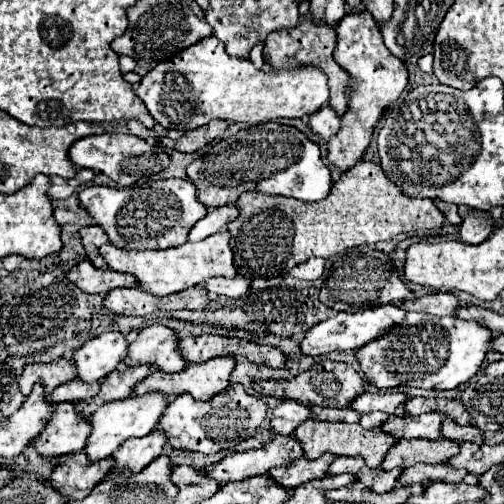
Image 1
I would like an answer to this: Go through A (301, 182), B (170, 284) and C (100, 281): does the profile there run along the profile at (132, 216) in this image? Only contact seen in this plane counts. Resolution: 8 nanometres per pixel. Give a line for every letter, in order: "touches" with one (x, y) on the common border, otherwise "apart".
A: touches (197, 195)
B: touches (146, 249)
C: apart

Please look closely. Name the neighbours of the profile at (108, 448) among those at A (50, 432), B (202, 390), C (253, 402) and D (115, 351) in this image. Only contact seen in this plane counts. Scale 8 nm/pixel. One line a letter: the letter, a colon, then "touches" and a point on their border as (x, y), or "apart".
A: touches (91, 432)
B: touches (152, 392)
C: touches (163, 412)
D: apart

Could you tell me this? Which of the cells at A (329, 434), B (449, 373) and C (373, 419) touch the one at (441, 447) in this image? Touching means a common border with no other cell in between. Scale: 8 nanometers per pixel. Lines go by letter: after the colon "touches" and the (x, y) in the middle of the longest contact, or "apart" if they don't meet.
A: touches (387, 452)
B: apart
C: apart

